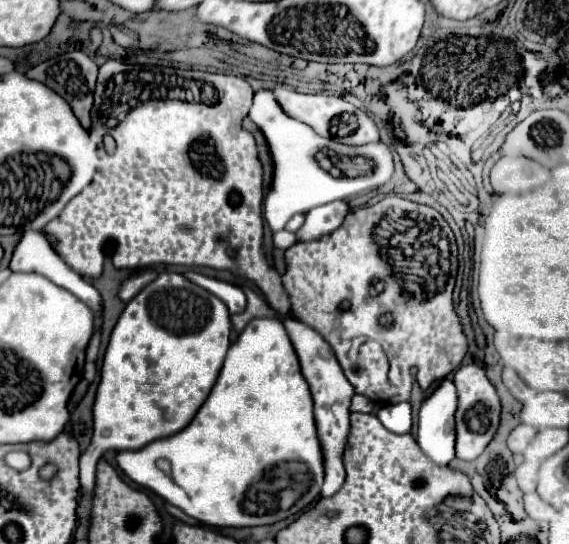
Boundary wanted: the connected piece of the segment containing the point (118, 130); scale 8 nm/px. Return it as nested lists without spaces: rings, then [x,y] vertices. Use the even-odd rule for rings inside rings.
[[[108,61],[100,67],[98,73],[98,85],[96,85],[96,113],[92,115],[92,139],[96,139],[100,151],[100,161],[104,165],[104,179],[94,179],[80,195],[76,195],[58,215],[54,221],[44,227],[44,235],[56,237],[56,251],[58,255],[80,275],[84,277],[100,277],[104,271],[106,259],[112,261],[116,269],[128,269],[128,267],[146,267],[146,265],[184,265],[184,267],[212,267],[212,269],[226,269],[234,275],[246,277],[252,281],[268,299],[270,307],[282,315],[290,311],[288,295],[284,293],[284,287],[280,283],[278,271],[266,261],[266,255],[262,251],[262,239],[264,239],[264,225],[262,225],[262,165],[258,161],[258,149],[252,133],[248,133],[242,127],[242,119],[248,115],[248,109],[252,105],[254,91],[244,79],[232,79],[232,75],[220,75],[220,73],[204,73],[204,71],[190,71],[190,69],[174,69],[174,67],[140,67],[140,65],[126,65],[120,61]],[[112,135],[116,141],[116,151],[106,153],[102,151],[102,137]]]

